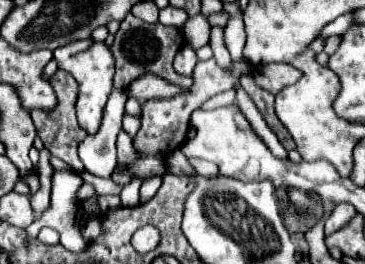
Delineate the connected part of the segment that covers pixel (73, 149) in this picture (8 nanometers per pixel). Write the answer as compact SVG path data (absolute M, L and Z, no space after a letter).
M57 71L53 77L49 77L49 83L53 85L53 91L57 95L57 107L53 111L31 111L31 118L35 125L37 133L44 144L51 151L51 155L63 159L65 163L69 163L75 171L83 171L84 166L78 156L78 145L81 139L85 137L85 131L79 127L77 119L75 119L75 99L77 99L77 83L75 79L65 73L65 71Z

